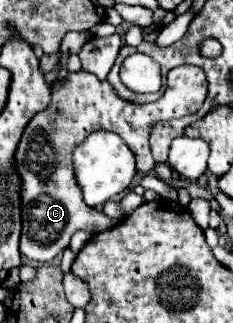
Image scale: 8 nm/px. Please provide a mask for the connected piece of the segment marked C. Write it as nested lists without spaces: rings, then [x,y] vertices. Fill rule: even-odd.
[[[194,65],[170,70],[167,86],[158,101],[148,105],[132,105],[120,99],[108,81],[100,81],[98,77],[92,77],[92,73],[84,73],[82,69],[68,73],[62,83],[52,83],[52,101],[48,103],[48,109],[42,109],[40,113],[36,113],[36,117],[32,117],[16,151],[16,169],[22,177],[22,255],[38,263],[48,263],[70,245],[70,239],[76,231],[90,231],[94,235],[98,231],[112,229],[144,203],[140,195],[126,195],[120,201],[120,219],[112,219],[104,215],[104,211],[100,213],[98,209],[84,205],[80,187],[74,179],[72,149],[82,143],[94,129],[120,131],[120,137],[134,151],[137,171],[149,172],[155,166],[148,147],[150,125],[156,119],[192,115],[202,107],[206,97],[204,71]]]

